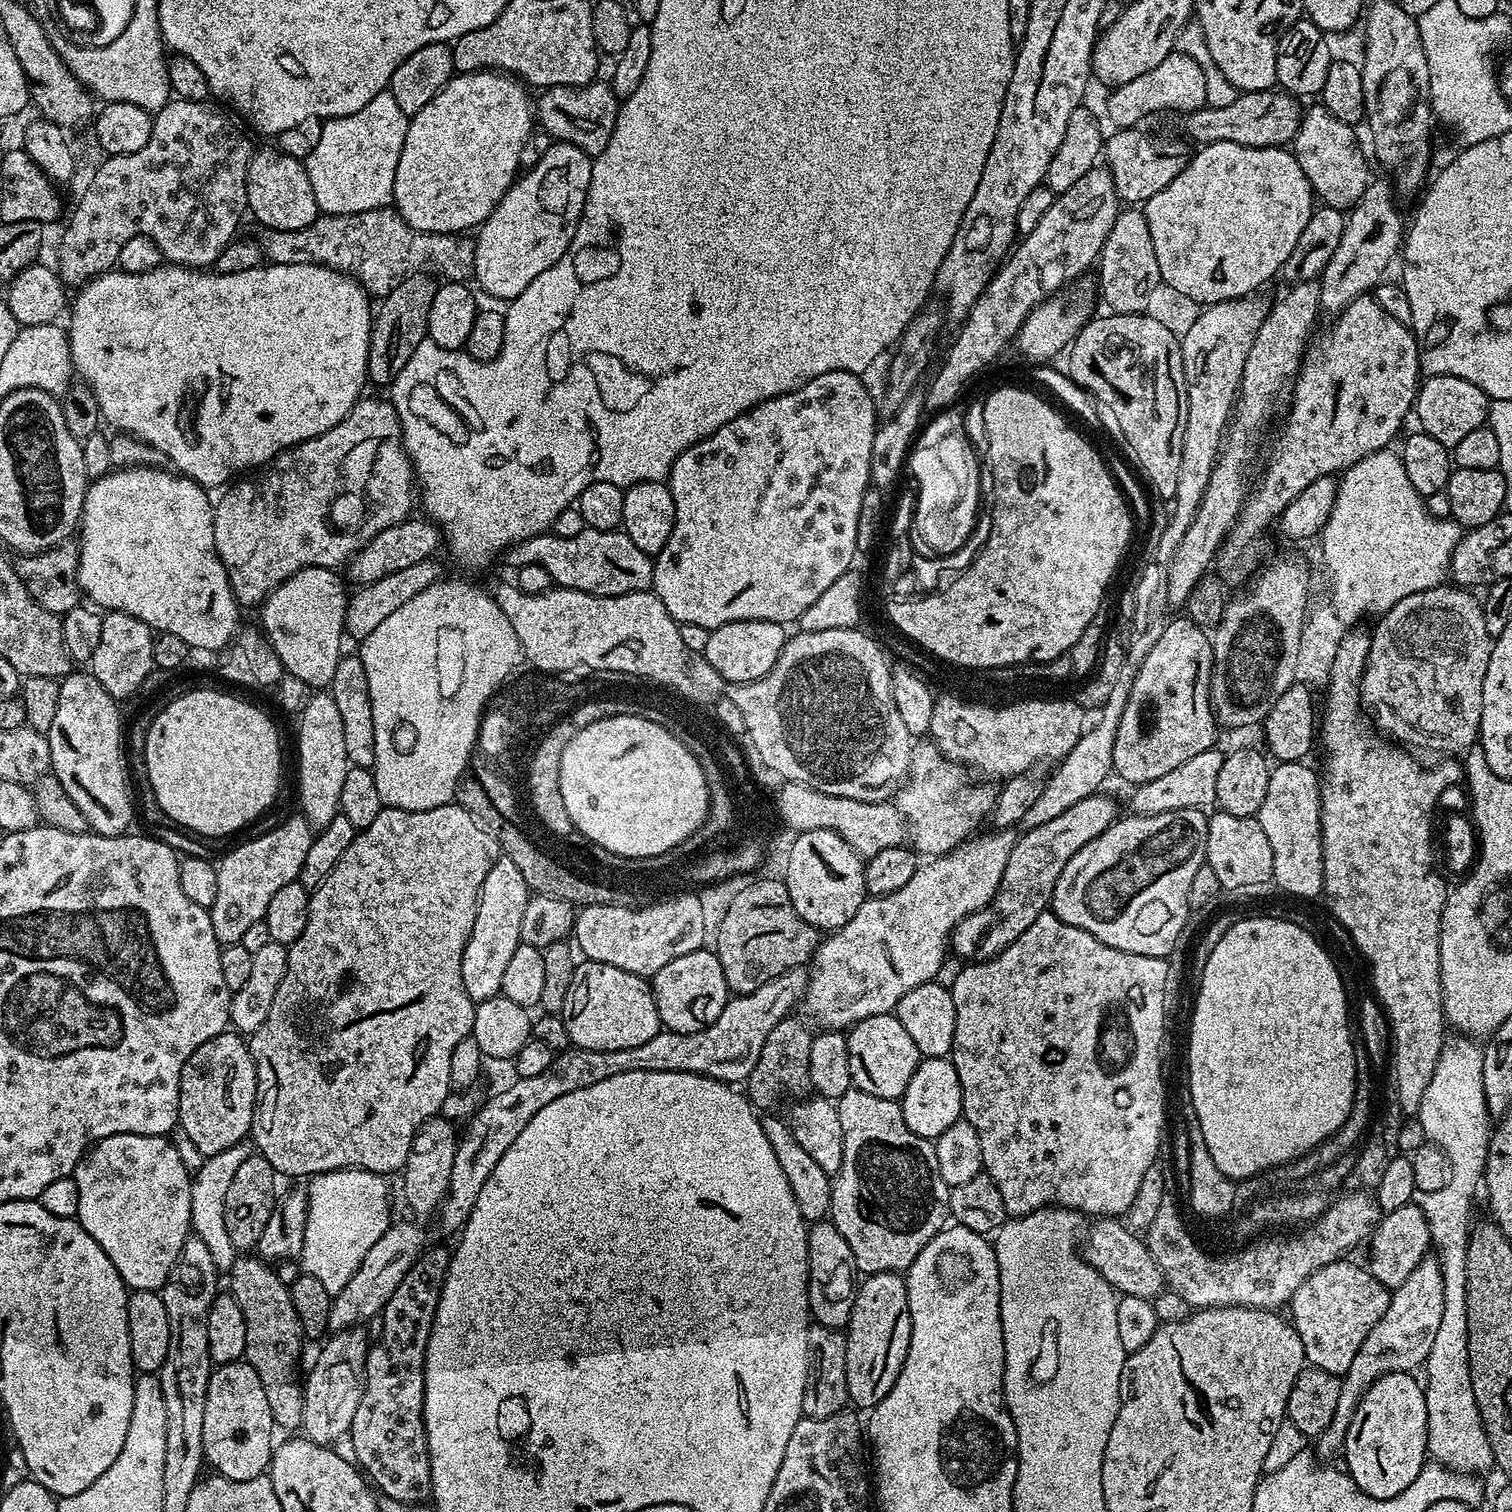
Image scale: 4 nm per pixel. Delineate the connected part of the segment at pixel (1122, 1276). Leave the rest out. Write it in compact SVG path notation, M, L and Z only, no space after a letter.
M1113 1217L1099 1219L1096 1222L1097 1225L1091 1230L1085 1244L1083 1241L1083 1258L1092 1268L1098 1270L1098 1272L1106 1278L1108 1284L1115 1288L1117 1293L1152 1300L1165 1289L1164 1275L1155 1258L1150 1254L1147 1243L1141 1237L1139 1239L1137 1237L1139 1235L1134 1233L1126 1224L1124 1226L1120 1224L1120 1222L1119 1219Z

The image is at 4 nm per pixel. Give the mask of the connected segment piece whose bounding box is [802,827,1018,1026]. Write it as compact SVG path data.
M1015 827L1001 828L993 831L993 836L977 835L969 838L959 848L953 848L944 856L924 862L928 864L921 863L901 888L893 888L883 896L868 896L862 906L858 906L858 914L854 914L846 926L825 935L817 944L810 960L808 986L802 997L805 1010L814 1019L821 1020L824 1026L848 1026L868 1016L889 1015L896 1003L910 990L920 984L935 981L938 966L946 958L952 931L967 916L985 908L998 890L1006 862L1010 858L1010 850L1014 850L1018 839L1016 831Z

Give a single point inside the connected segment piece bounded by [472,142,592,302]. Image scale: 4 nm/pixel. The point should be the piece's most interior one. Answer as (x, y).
(532, 226)

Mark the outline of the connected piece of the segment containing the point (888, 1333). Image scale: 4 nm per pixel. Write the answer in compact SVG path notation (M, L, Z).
M874 1272L859 1281L852 1300L852 1313L843 1337L846 1350L848 1398L854 1405L871 1410L894 1386L910 1346L914 1321L908 1309L908 1286L899 1272Z

